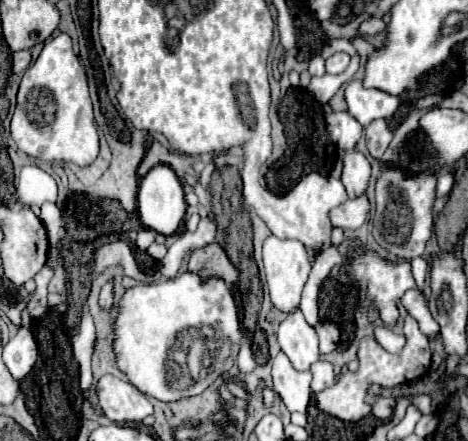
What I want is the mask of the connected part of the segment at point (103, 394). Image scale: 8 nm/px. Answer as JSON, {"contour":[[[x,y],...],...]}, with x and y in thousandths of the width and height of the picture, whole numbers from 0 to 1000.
{"contour":[[[220,853],[203,875],[212,921],[241,957],[301,957],[327,939],[327,916],[284,871],[254,862],[250,853]]]}

